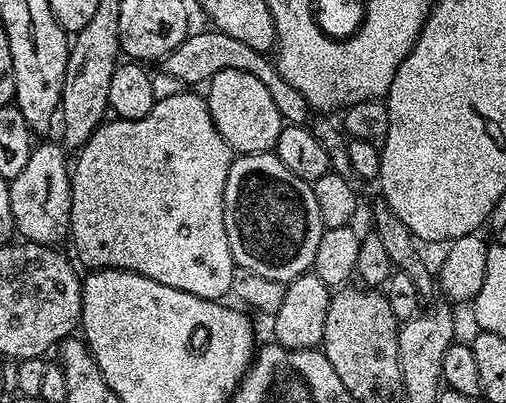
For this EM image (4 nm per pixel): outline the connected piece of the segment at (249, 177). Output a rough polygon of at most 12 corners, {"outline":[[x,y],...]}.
{"outline":[[273,153],[232,158],[236,266],[284,285],[325,230],[312,184]]}

